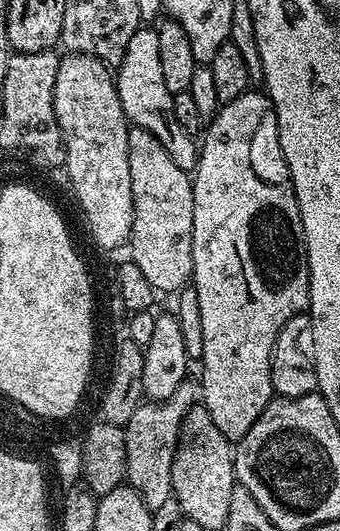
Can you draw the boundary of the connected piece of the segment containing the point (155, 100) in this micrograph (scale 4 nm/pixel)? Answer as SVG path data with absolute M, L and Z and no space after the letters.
M139 28L132 40L128 40L124 60L116 67L116 81L127 123L144 132L152 132L152 136L156 136L160 144L164 144L164 152L172 156L172 161L180 169L197 171L200 146L195 135L183 130L180 120L176 120L174 95L168 92L168 84L164 84L164 72L160 69L157 29Z

